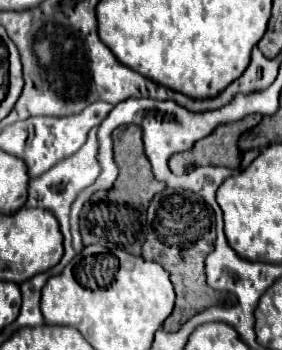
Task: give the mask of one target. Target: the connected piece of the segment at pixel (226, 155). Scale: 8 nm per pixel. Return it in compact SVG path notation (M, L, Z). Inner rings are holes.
M250 115L236 123L220 125L212 135L200 139L190 151L178 153L170 157L172 173L184 173L188 167L196 165L220 165L228 169L238 169L240 165L240 151L238 151L238 137L242 133L242 123L256 121L256 115Z

